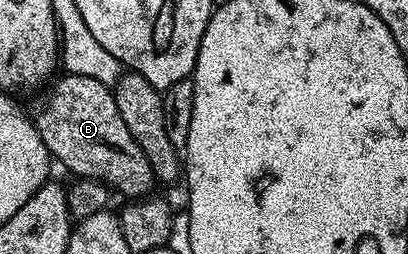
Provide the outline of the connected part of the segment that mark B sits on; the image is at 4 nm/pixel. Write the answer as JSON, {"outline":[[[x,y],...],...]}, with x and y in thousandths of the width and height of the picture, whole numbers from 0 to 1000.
{"outline":[[[162,283],[147,287],[123,339],[125,358],[118,362],[96,453],[81,465],[81,508],[100,535],[127,626],[142,650],[147,638],[159,665],[176,669],[194,701],[238,701],[245,717],[262,720],[275,752],[294,748],[297,760],[314,764],[314,783],[338,787],[368,768],[370,732],[382,728],[380,681],[355,598],[346,598],[336,551],[326,551],[316,504],[306,504],[306,472],[297,472],[297,441],[287,441],[287,394],[275,343],[248,331],[248,315],[228,315],[221,299]]]}

